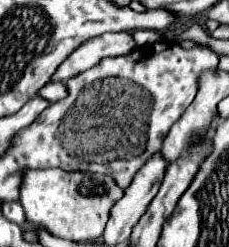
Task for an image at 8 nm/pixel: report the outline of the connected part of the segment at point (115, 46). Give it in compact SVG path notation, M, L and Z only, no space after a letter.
M104 33L100 37L88 39L78 51L74 51L60 67L56 69L56 75L52 75L54 81L68 81L76 77L78 73L94 67L98 61L106 57L118 57L118 55L128 55L136 47L134 39L130 33Z

